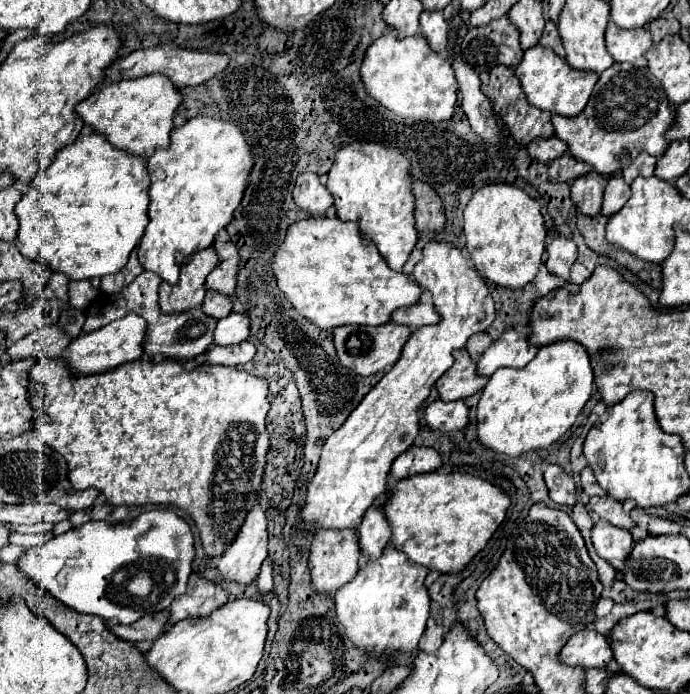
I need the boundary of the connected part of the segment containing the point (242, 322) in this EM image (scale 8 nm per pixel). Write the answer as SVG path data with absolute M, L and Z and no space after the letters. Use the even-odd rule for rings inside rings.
M231 312L227 318L221 318L215 328L215 344L229 346L247 340L251 334L251 320L247 314Z

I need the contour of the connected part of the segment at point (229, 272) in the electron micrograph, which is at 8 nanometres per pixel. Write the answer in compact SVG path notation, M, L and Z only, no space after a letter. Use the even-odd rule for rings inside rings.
M215 242L213 248L219 256L219 264L207 276L207 290L215 290L215 292L223 292L231 296L237 286L237 272L239 272L241 256L233 242L225 242L225 244Z

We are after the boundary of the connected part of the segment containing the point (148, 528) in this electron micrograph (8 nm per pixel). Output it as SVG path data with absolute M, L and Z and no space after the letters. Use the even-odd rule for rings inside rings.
M151 510L143 512L135 520L125 520L119 524L91 520L61 536L55 536L53 540L49 540L39 548L31 548L27 554L21 556L17 566L71 610L81 614L93 614L115 624L133 624L147 614L167 610L175 598L185 594L193 558L195 558L195 546L189 524L171 510ZM137 572L151 572L153 590L149 592L147 598L129 592L129 584L133 576L137 576Z

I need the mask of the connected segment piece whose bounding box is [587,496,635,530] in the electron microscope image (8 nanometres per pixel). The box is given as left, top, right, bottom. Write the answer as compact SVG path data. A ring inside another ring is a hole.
M611 496L609 498L591 498L587 502L587 508L593 510L603 520L611 520L611 524L615 524L619 528L631 530L635 526L635 520L631 520L631 516L623 512L621 502L613 500Z

